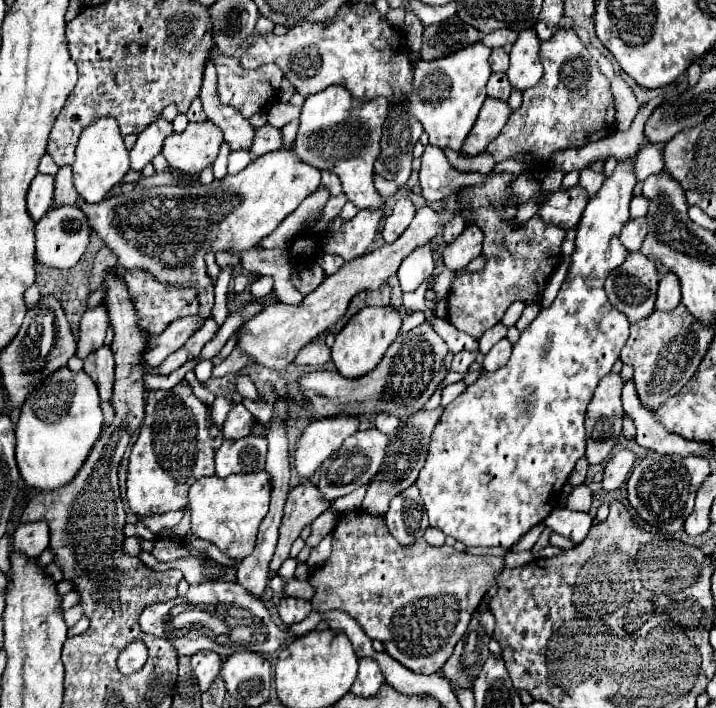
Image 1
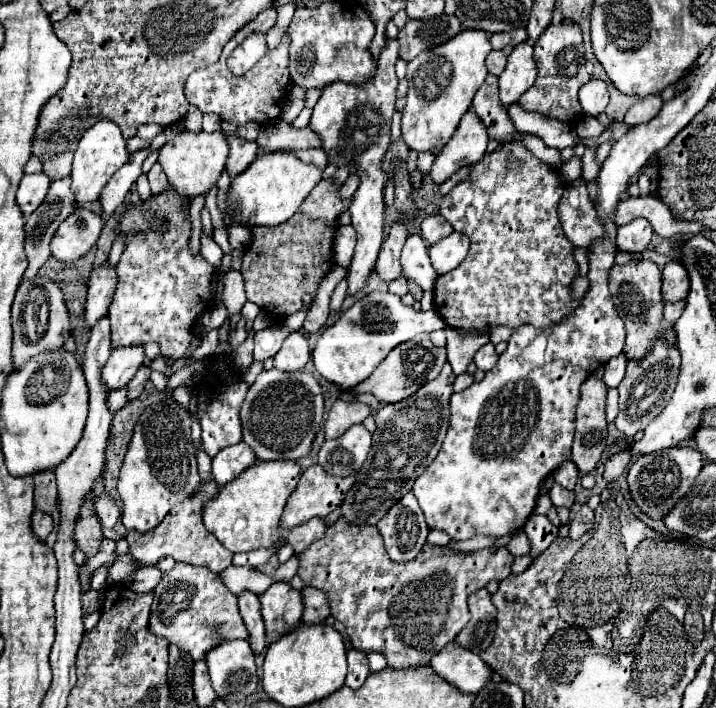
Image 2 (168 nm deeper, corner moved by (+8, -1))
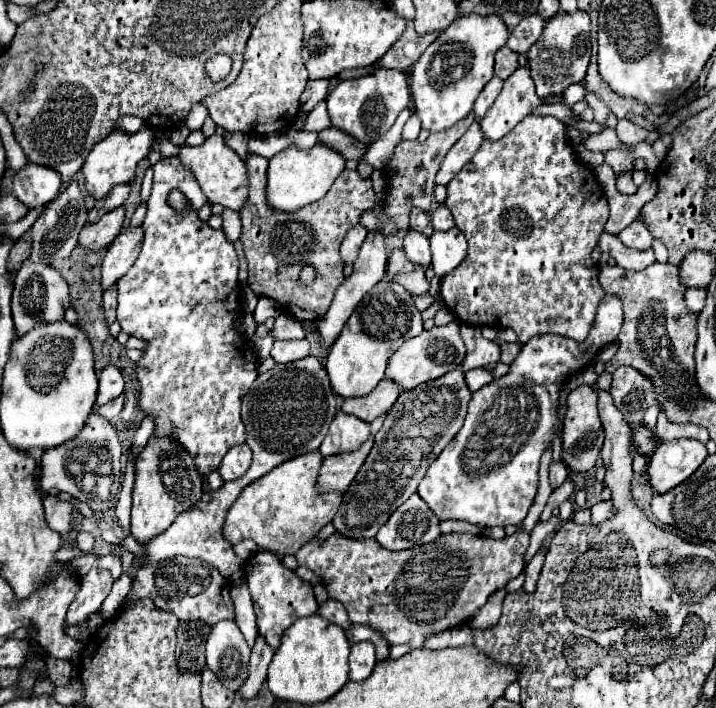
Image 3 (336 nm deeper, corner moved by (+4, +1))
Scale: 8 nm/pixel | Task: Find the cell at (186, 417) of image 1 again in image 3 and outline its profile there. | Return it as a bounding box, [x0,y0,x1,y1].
[132,439,204,545]

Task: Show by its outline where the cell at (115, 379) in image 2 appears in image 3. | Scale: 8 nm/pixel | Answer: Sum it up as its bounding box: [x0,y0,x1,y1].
[96,365,124,405]

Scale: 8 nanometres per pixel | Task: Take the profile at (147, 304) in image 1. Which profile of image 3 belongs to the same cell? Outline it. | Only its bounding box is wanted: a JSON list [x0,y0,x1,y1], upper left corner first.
[118,157,258,483]

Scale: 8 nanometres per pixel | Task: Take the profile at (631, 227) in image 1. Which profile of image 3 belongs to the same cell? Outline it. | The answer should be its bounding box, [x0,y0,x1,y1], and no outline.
[618,221,652,249]

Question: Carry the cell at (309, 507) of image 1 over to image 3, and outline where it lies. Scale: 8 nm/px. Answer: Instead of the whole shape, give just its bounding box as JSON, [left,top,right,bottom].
[318,435,374,491]

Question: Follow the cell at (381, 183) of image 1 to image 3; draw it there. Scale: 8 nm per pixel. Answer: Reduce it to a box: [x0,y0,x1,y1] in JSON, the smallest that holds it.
[384,113,476,229]

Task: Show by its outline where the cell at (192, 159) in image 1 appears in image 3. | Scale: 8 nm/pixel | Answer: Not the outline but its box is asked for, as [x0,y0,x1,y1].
[178,135,248,211]

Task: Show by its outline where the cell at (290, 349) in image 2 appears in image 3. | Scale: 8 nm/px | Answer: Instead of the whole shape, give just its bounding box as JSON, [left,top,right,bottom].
[270,339,310,365]

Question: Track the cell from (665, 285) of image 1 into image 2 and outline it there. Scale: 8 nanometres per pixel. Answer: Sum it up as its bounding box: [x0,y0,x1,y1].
[662,261,688,303]

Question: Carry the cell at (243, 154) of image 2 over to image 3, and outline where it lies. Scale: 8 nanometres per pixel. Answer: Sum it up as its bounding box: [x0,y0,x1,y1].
[240,155,376,321]

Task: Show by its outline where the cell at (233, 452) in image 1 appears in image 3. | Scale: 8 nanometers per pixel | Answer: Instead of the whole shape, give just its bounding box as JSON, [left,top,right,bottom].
[218,443,252,481]

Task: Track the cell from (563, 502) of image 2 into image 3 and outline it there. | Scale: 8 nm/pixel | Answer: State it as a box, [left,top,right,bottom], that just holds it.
[550,461,568,489]

